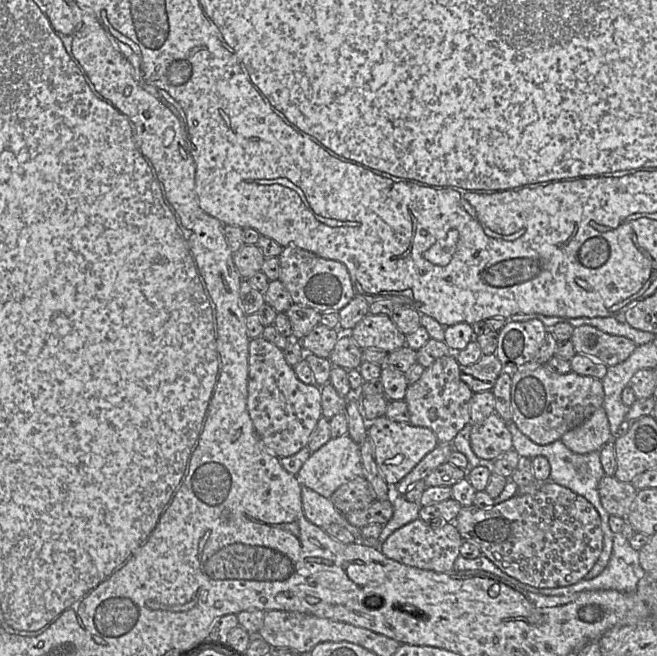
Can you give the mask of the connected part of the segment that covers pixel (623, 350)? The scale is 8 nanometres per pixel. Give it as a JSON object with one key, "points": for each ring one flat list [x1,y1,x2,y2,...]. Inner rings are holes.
{"points":[[590,325,575,327,570,340,577,354,589,356,606,366,625,361,637,346,624,336,611,335]]}

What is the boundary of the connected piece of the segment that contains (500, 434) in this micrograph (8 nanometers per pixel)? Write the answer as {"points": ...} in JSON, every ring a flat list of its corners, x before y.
{"points":[[496,412,472,424,470,445,474,454,484,462,492,462,513,449,507,424]]}

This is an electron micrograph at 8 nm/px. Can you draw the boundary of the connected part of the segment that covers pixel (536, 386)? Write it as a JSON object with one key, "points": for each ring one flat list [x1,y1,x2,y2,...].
{"points":[[530,361,514,369,511,378,511,419,533,442,546,445,579,426,604,403,602,381,573,371,558,374]]}

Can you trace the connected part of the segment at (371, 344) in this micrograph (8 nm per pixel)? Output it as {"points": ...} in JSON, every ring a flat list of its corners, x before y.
{"points":[[366,314,351,330,351,337,361,349,380,349,387,353,406,345,406,335,385,314]]}

